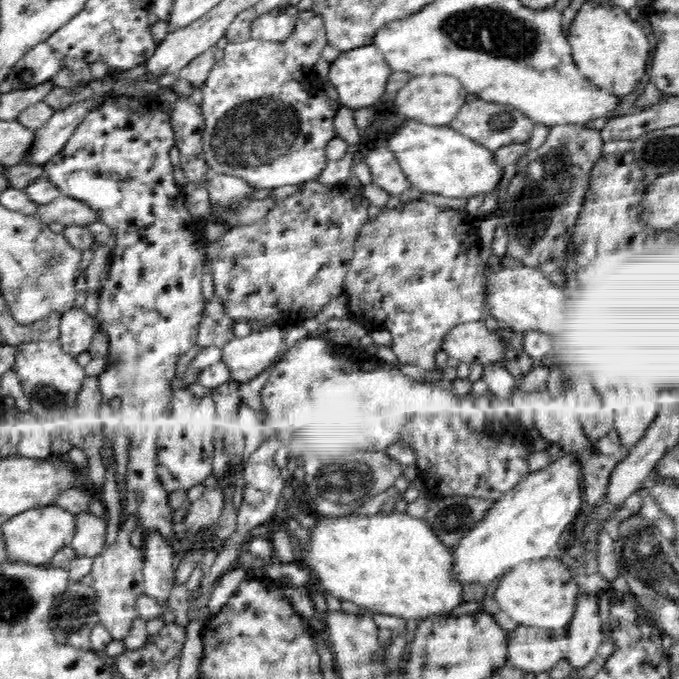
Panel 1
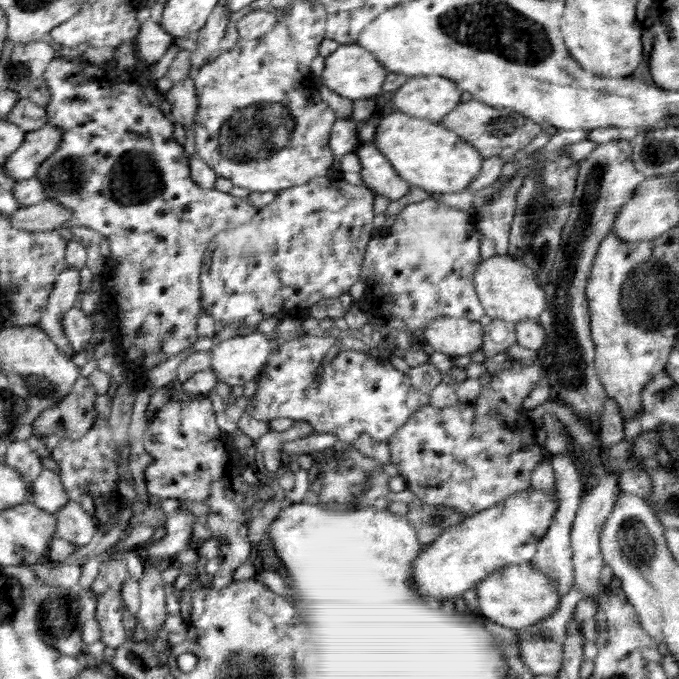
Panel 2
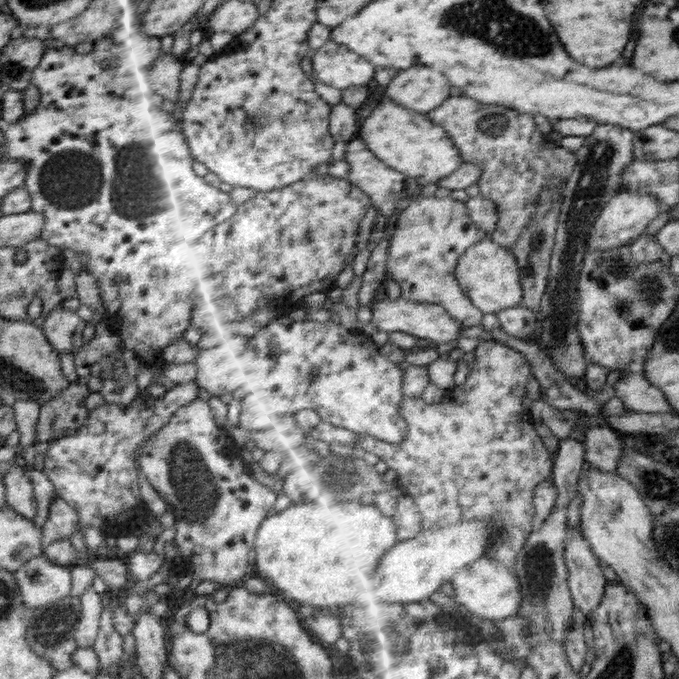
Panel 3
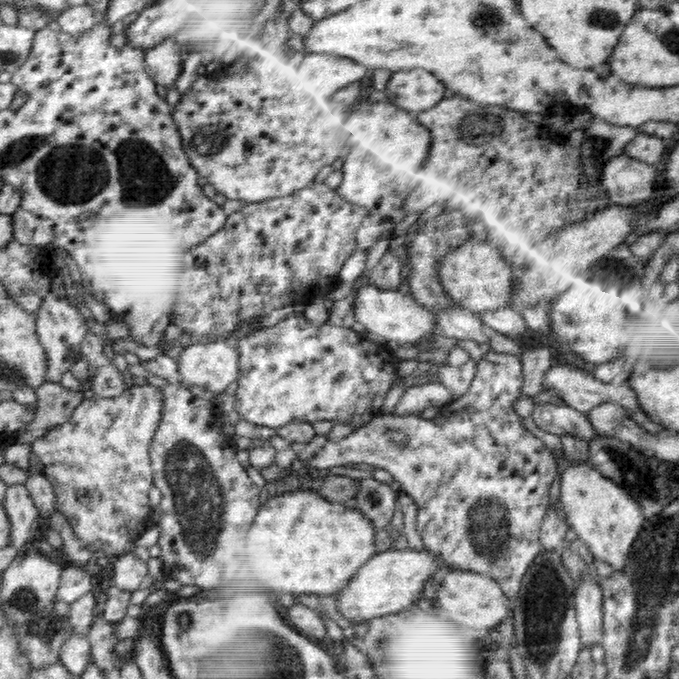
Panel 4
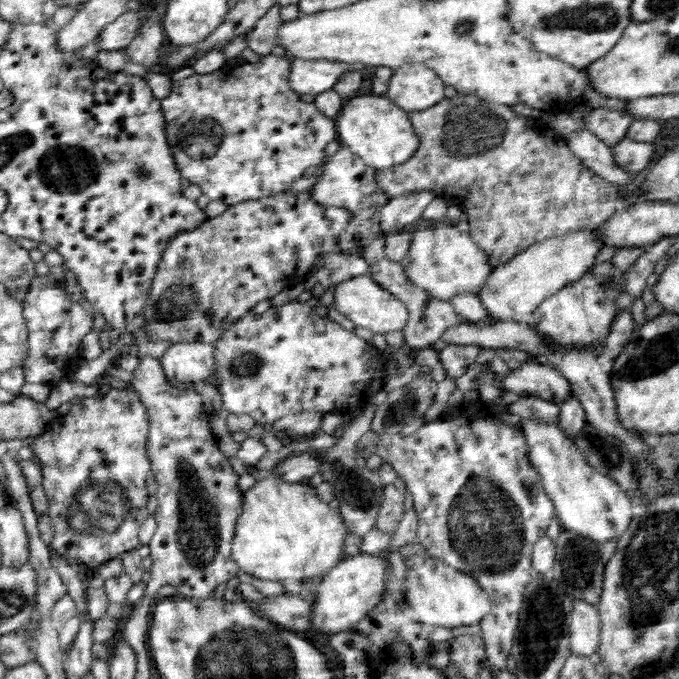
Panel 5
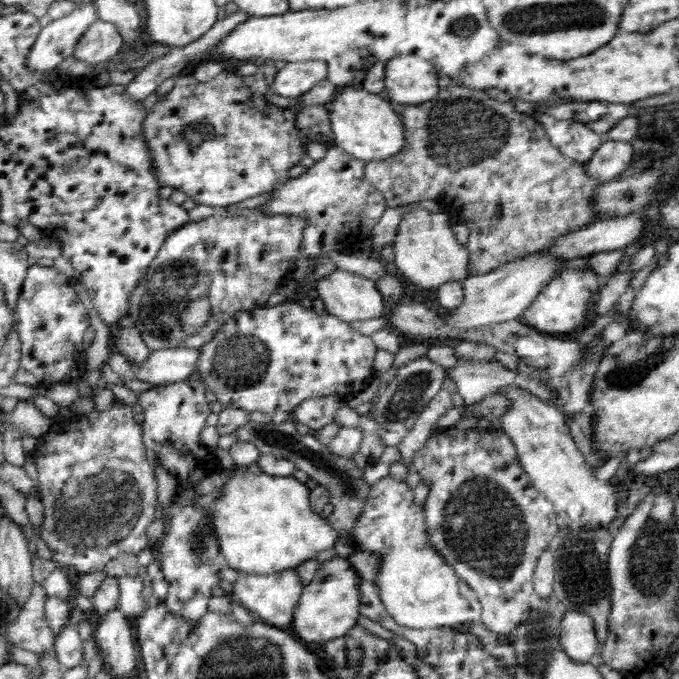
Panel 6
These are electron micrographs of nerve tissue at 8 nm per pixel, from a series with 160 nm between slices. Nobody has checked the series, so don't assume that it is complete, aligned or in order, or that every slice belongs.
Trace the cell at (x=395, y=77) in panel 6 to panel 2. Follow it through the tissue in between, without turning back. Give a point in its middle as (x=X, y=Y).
(x=434, y=99)

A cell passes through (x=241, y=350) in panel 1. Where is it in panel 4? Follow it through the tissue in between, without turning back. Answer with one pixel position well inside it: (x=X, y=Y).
(x=215, y=366)

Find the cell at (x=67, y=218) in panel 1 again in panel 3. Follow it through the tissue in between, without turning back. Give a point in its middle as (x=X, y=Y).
(x=9, y=231)

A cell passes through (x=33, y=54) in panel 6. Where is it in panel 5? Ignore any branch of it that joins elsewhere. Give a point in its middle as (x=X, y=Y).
(x=110, y=3)

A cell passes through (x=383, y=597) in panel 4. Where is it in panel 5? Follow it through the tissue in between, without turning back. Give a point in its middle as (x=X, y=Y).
(x=354, y=586)

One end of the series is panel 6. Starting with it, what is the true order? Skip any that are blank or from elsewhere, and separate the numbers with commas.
6, 5, 4, 3, 2, 1

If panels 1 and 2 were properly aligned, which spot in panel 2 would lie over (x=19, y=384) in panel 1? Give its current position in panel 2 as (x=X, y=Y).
(x=23, y=384)

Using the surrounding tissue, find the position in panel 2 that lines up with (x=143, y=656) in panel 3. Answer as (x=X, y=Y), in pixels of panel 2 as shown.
(x=141, y=650)

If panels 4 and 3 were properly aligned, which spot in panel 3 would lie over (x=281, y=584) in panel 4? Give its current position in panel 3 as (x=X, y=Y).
(x=280, y=588)

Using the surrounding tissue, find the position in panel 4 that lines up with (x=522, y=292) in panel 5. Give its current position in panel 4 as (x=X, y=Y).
(x=526, y=294)

